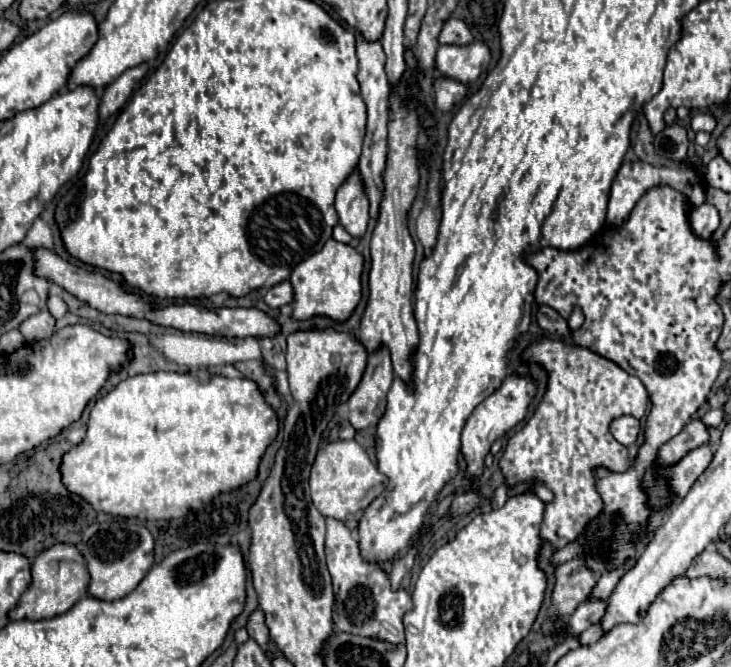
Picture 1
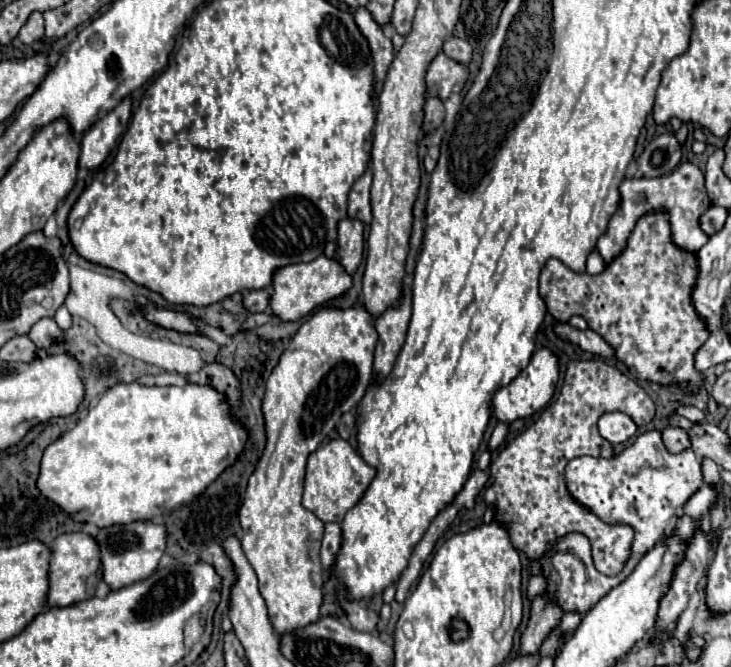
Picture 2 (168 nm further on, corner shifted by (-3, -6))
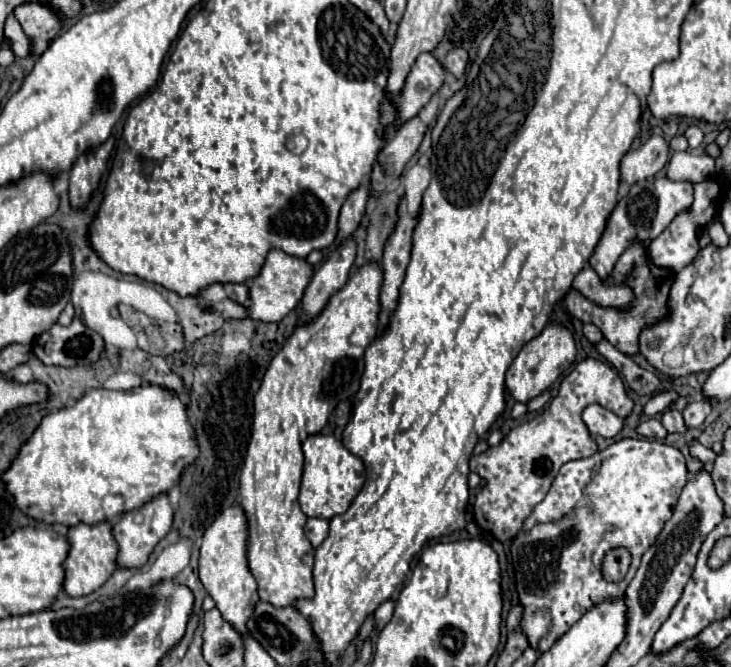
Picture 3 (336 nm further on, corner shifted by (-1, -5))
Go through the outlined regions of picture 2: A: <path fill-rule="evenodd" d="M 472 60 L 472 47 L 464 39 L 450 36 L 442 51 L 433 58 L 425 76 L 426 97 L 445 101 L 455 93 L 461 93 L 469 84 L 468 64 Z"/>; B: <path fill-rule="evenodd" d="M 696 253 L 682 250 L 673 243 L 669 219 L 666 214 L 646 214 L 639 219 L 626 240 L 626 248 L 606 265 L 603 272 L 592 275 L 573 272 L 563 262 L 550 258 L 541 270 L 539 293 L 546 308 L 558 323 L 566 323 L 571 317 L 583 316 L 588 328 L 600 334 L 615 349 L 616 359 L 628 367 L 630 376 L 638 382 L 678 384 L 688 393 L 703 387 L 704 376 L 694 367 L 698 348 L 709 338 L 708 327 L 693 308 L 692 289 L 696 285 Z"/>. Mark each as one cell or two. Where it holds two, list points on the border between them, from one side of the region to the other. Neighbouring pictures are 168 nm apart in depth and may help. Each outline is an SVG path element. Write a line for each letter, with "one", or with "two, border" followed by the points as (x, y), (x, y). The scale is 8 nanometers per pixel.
A: two, border (441, 51), (450, 59), (463, 63), (466, 66)
B: one

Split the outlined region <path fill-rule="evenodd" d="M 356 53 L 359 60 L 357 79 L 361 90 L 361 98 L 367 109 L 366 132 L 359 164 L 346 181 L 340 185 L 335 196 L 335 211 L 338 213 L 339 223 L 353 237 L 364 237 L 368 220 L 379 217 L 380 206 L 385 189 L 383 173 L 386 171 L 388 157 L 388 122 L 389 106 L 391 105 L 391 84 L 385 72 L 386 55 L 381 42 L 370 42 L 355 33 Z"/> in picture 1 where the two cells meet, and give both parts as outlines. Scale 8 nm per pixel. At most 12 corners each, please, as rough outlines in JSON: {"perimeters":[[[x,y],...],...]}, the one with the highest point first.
{"perimeters":[[[355,33],[367,109],[357,169],[379,217],[388,157],[391,84],[381,42]],[[358,169],[338,188],[335,211],[364,237],[370,201]]]}

